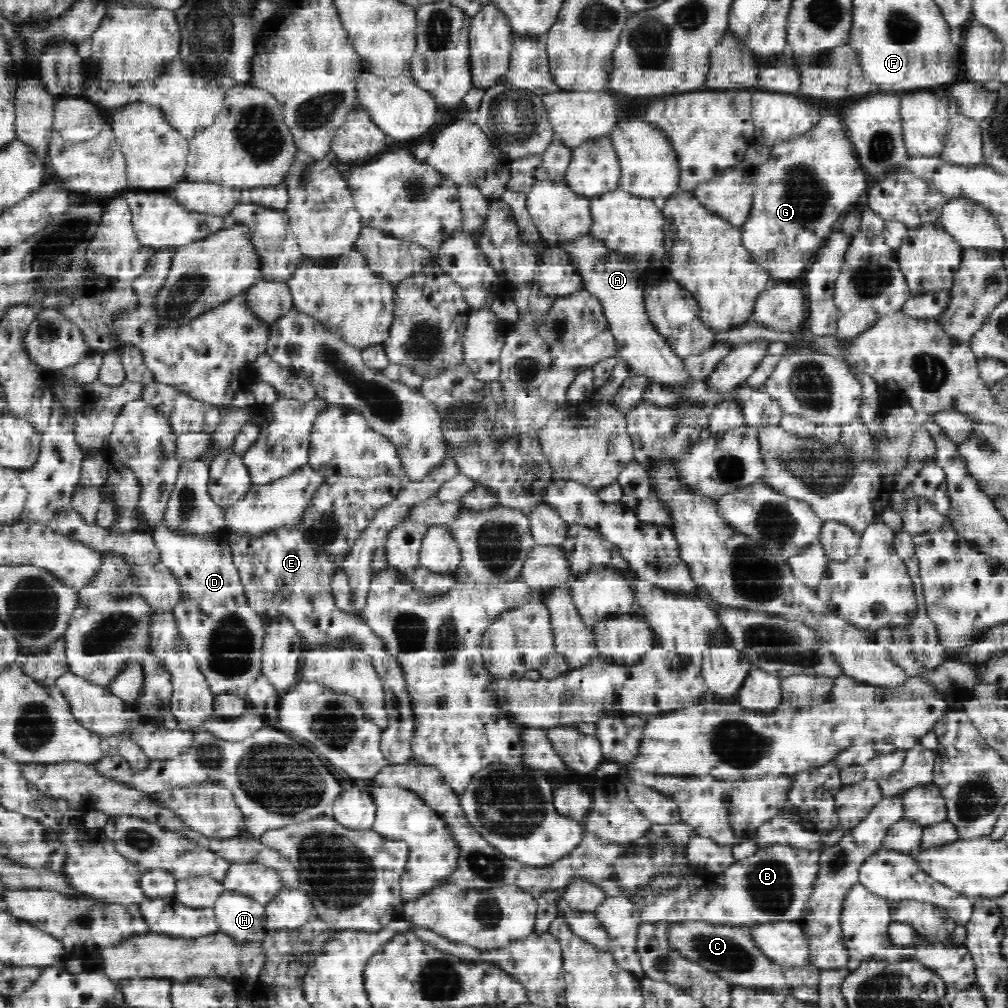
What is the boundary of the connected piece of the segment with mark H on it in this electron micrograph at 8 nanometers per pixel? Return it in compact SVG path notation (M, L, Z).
M224 891L214 904L219 932L240 945L262 945L269 928L265 925L264 905L247 894Z

